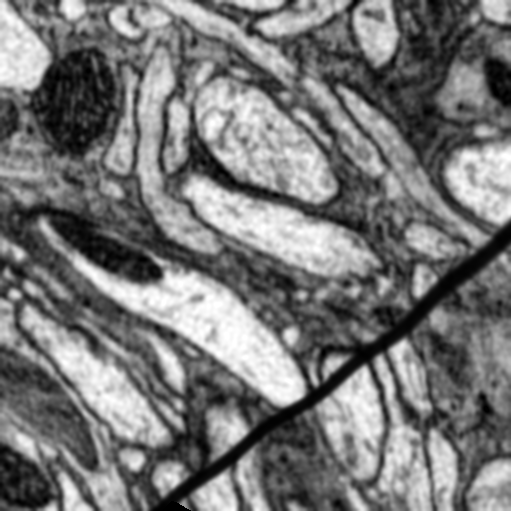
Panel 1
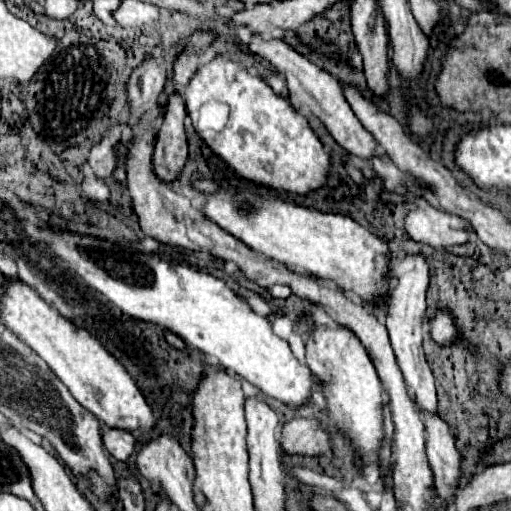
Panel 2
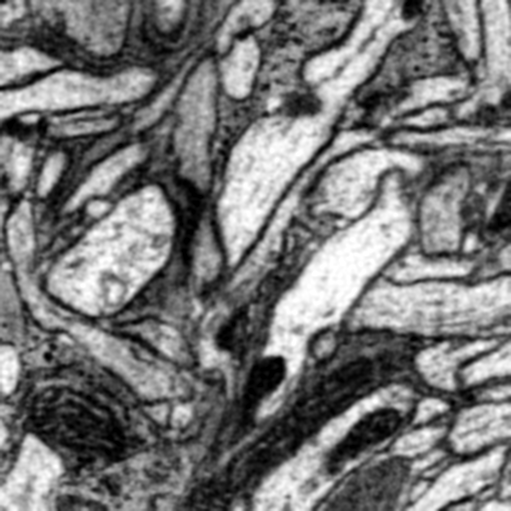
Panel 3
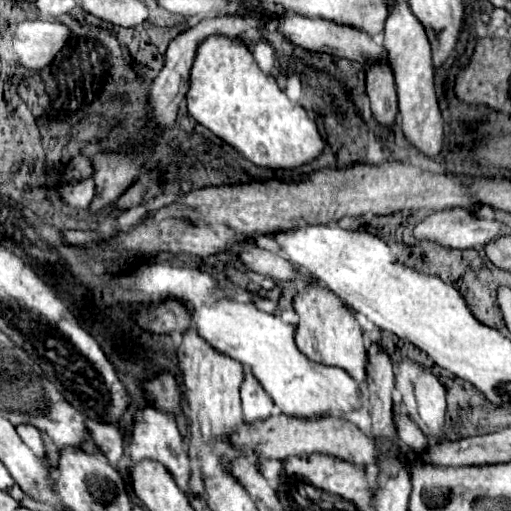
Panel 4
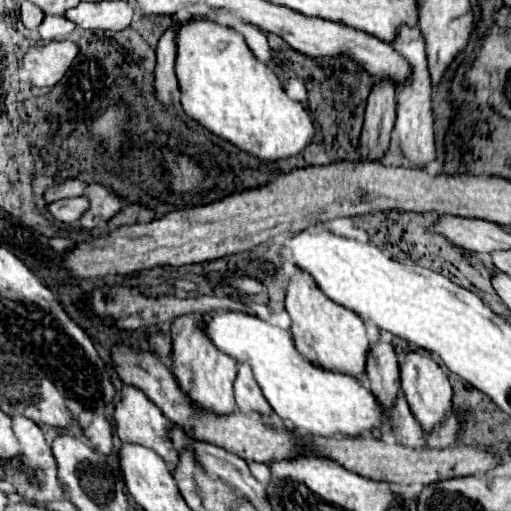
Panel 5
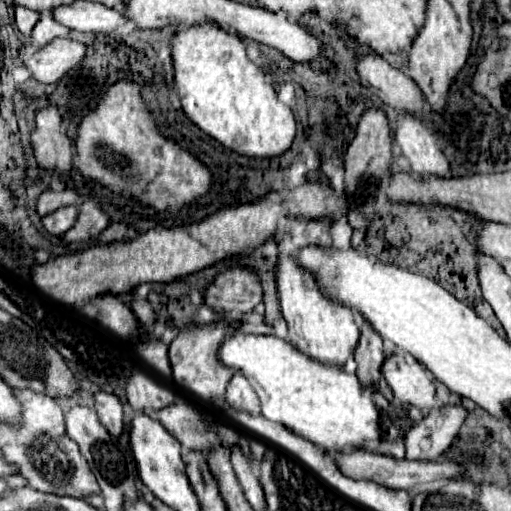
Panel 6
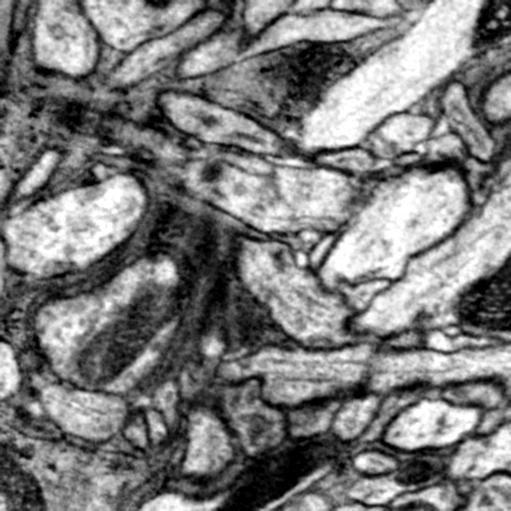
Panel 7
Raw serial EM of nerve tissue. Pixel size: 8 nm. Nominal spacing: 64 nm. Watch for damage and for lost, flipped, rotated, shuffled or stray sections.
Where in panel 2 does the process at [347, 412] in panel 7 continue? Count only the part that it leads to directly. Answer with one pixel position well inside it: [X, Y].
[162, 462]

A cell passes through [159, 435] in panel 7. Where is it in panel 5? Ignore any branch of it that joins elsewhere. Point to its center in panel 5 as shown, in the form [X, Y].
[70, 210]

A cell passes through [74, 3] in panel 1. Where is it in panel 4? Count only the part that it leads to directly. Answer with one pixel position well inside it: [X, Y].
[49, 2]

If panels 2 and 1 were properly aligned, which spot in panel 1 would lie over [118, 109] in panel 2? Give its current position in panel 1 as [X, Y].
[128, 116]

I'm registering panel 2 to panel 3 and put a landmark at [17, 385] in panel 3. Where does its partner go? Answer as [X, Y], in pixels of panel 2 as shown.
[110, 26]

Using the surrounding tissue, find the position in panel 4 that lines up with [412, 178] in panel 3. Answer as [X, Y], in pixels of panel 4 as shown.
[343, 403]

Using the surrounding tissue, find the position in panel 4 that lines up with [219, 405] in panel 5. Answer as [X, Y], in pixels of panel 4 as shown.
[225, 405]

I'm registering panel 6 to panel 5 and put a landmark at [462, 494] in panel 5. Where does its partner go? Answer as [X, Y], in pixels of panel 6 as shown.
[448, 500]

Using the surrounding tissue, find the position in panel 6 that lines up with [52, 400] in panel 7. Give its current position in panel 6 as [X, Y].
[51, 114]

